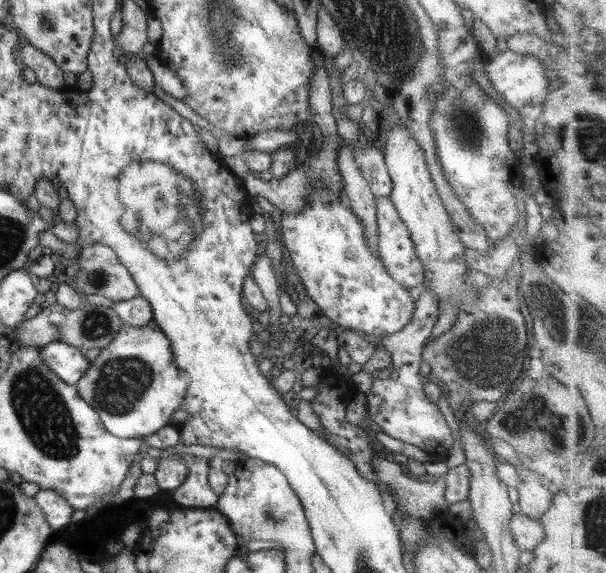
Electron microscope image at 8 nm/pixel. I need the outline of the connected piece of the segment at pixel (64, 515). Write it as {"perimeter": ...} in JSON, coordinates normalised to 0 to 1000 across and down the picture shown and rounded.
{"perimeter":[[[64,853],[64,859],[53,869],[61,887],[71,895],[74,911],[89,930],[107,921],[117,901],[124,897],[111,874],[84,855]]]}

